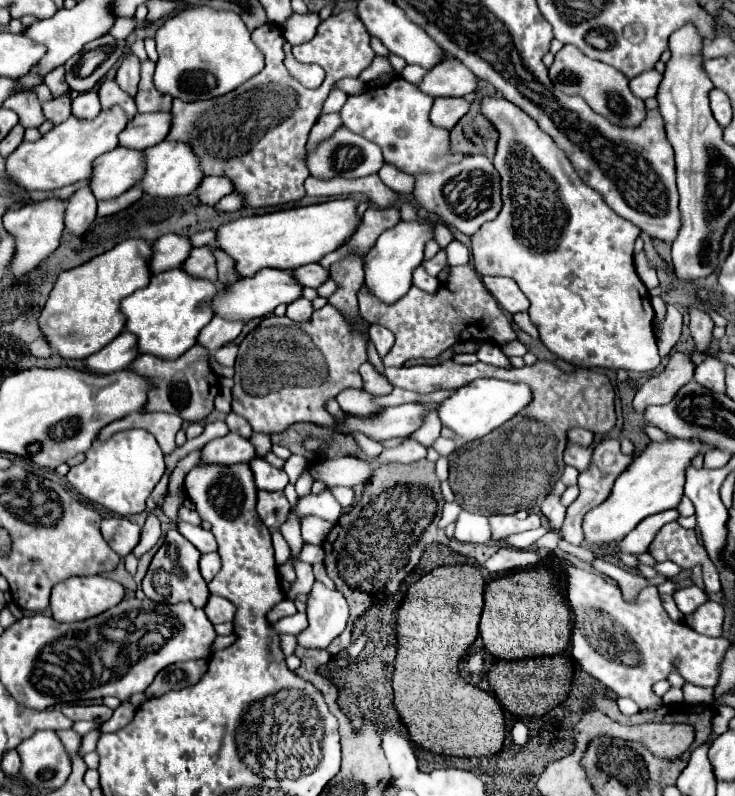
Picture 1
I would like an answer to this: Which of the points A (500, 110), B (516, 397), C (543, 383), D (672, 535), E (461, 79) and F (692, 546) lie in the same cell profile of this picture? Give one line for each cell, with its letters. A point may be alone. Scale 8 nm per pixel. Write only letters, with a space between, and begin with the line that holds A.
A
B
C
D F
E

